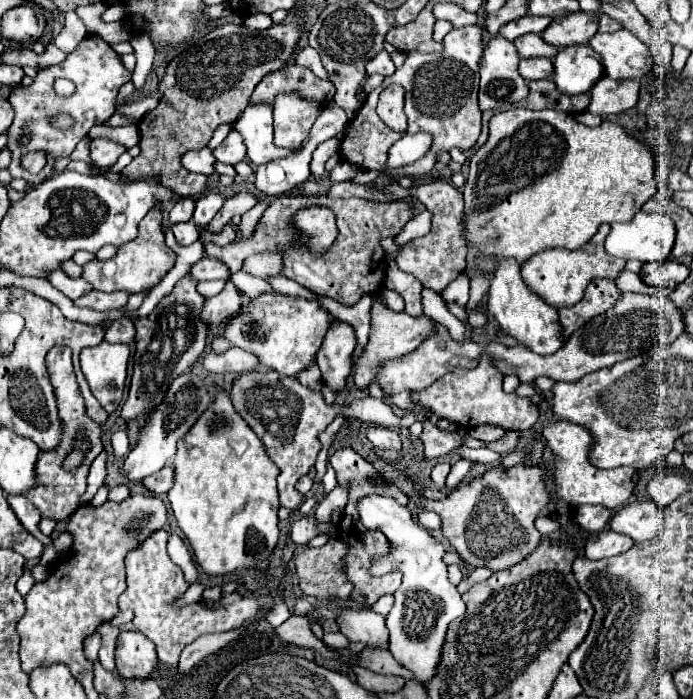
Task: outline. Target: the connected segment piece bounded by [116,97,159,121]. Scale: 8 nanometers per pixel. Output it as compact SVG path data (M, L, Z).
M143 98L143 100L133 102L130 105L124 104L119 107L116 112L127 118L133 118L136 121L140 121L146 113L149 113L151 110L155 109L158 103L159 100L156 98Z

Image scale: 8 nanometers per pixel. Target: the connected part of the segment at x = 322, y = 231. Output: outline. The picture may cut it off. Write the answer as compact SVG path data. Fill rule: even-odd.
M310 207L298 211L294 225L302 231L300 241L314 253L326 251L336 239L334 213L328 207Z

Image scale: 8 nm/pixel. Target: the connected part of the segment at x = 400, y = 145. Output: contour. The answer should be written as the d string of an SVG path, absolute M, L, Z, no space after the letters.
M404 133L402 139L398 139L388 153L388 167L396 169L400 165L410 165L418 159L422 159L428 153L428 147L432 145L430 133Z

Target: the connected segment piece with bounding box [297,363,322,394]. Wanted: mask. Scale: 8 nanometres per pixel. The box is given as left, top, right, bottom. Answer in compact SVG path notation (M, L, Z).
M316 363L309 365L304 371L302 371L302 373L300 373L300 375L298 375L297 379L302 385L322 394L320 384L321 371Z

